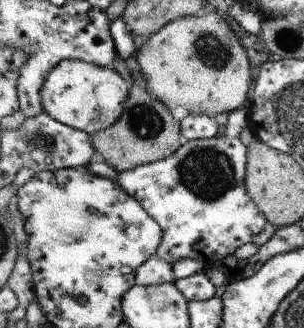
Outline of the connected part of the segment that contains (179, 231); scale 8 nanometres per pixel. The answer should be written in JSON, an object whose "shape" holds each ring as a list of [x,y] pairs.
{"shape":[[[233,113],[229,117],[223,137],[211,139],[196,139],[183,142],[179,150],[169,157],[136,167],[131,171],[122,172],[118,181],[135,199],[141,200],[149,213],[164,227],[165,237],[157,255],[167,263],[177,263],[181,259],[200,261],[203,272],[212,269],[214,263],[219,263],[236,253],[246,243],[257,243],[262,246],[273,234],[273,224],[256,206],[252,196],[245,187],[248,169],[248,149],[239,141],[239,133],[247,127],[247,121],[241,113]]]}

